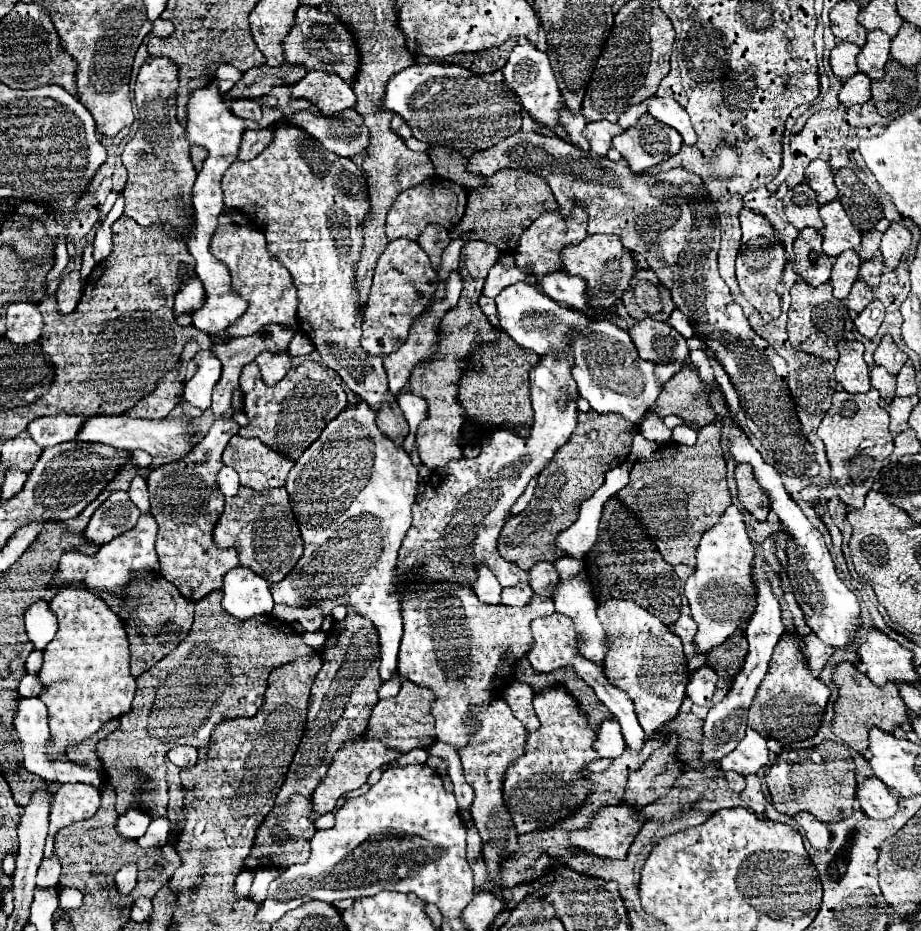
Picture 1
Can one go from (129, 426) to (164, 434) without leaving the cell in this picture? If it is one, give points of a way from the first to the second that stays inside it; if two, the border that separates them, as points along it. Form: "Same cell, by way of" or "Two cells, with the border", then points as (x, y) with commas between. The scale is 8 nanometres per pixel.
Same cell, by way of (147, 429)

